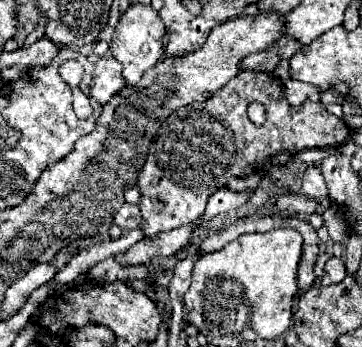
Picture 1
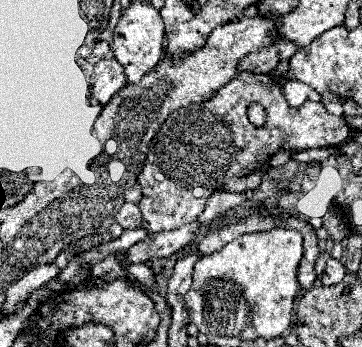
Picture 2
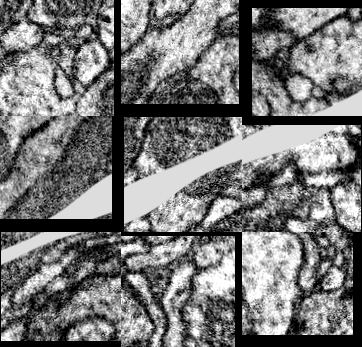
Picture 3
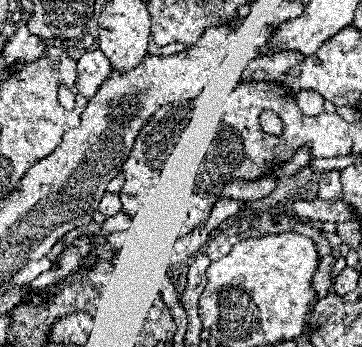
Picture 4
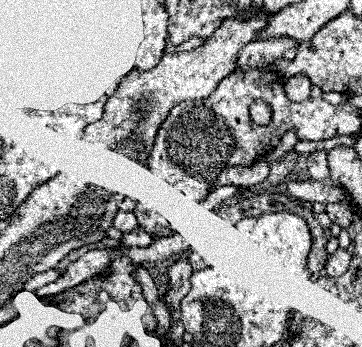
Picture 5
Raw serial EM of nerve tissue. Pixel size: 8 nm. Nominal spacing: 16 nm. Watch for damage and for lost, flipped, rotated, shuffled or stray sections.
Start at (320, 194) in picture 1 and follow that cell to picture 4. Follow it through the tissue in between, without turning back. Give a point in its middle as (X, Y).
(330, 190)

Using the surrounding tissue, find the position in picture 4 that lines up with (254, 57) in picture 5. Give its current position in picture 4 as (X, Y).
(256, 73)

